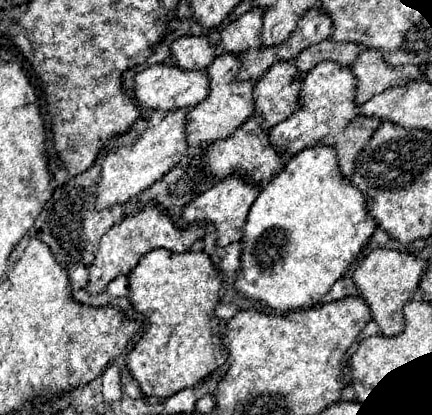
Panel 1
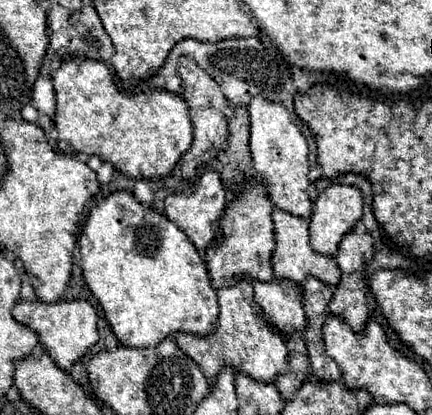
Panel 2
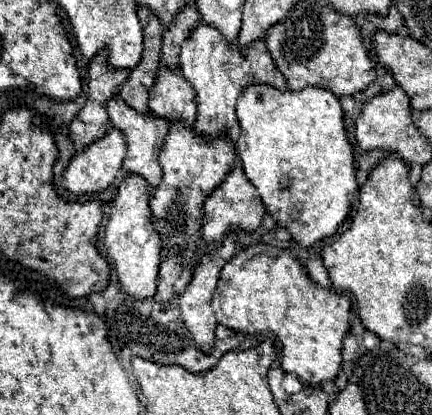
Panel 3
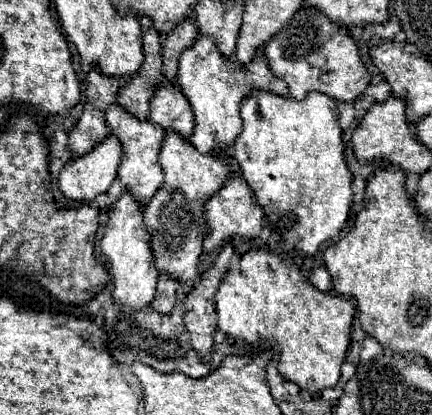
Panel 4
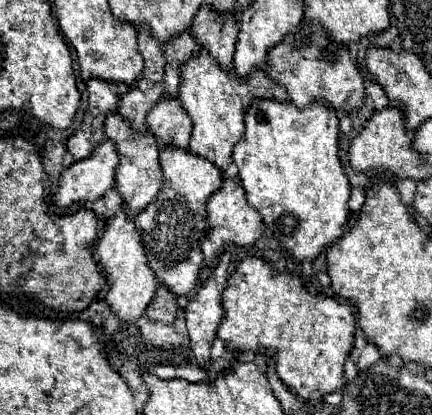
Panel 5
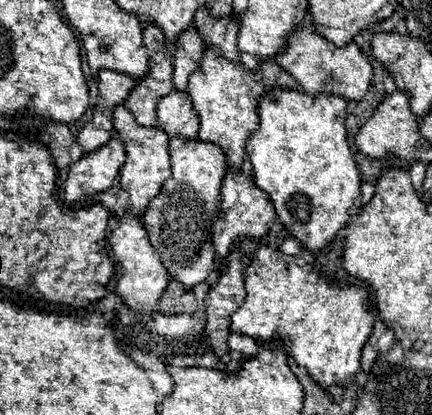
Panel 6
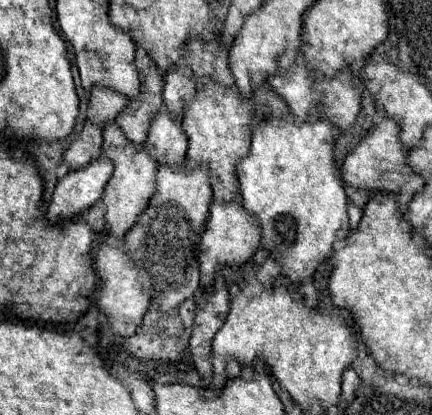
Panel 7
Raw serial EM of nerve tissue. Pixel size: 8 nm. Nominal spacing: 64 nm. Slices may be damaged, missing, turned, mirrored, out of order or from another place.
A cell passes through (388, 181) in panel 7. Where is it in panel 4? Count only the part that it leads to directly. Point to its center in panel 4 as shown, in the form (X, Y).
(385, 135)

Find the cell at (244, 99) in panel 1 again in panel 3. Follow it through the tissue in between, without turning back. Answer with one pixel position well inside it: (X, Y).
(145, 134)

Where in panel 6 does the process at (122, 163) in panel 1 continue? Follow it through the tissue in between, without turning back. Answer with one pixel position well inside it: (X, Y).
(144, 280)

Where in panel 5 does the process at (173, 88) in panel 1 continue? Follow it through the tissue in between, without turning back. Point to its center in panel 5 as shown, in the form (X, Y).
(87, 181)

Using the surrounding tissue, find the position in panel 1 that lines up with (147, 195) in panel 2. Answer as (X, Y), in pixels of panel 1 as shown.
(225, 267)

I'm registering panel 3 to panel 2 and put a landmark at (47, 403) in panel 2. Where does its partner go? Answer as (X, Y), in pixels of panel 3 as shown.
(426, 50)

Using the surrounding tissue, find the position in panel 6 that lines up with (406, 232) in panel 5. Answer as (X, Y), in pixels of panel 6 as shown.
(419, 208)

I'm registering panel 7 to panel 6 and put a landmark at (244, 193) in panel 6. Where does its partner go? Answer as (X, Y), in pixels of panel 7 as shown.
(231, 211)

